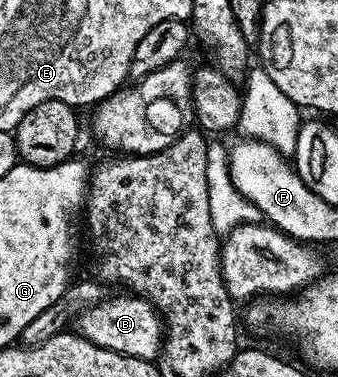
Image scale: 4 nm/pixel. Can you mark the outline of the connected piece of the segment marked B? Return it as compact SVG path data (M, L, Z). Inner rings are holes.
M135 294L127 295L107 298L101 304L80 312L79 335L94 342L94 346L102 346L106 350L114 350L118 354L126 354L139 360L155 361L164 347L165 321L149 300Z

